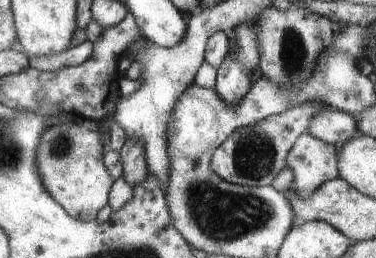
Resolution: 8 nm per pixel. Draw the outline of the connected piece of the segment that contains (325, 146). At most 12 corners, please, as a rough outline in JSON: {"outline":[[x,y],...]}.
{"outline":[[309,132],[287,154],[301,199],[339,176],[339,149]]}

